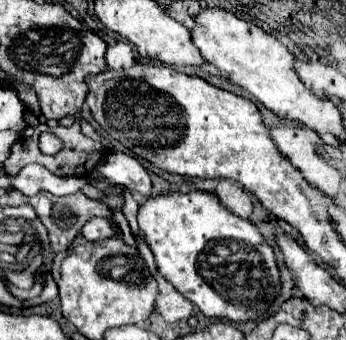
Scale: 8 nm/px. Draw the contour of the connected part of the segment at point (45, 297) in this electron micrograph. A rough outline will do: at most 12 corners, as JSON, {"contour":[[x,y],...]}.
{"contour":[[44,273],[44,288],[36,304],[52,300],[58,290],[54,280]]}

